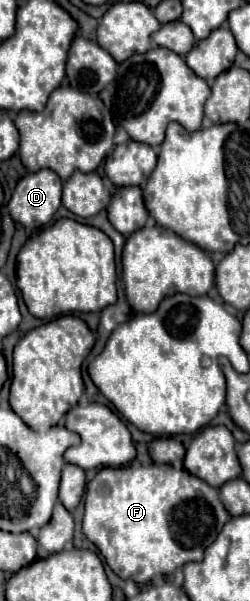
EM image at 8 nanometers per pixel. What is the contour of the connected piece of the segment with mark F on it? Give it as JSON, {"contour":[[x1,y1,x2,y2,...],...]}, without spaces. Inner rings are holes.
{"contour":[[168,464,102,468,102,470,94,476,94,480,88,484,88,488,86,488,84,506,86,506,86,510,84,510,84,524,82,524,84,536,98,546,98,550,100,550,102,556,106,558,106,564,112,568,112,572,114,572,116,576,120,576,122,580,132,578,132,580,138,582,138,584,146,584,146,582,150,582,154,576,168,576,168,574,172,574,176,568,184,566,186,562,200,562,202,556,204,556,204,550,212,544,212,540,220,534,222,526,224,526,224,524,228,522,228,518,230,518,230,514,224,510,224,506,222,506,222,502,220,502,220,496,218,496,218,490,216,490,216,488,212,488,212,486,206,484,204,480,192,476,190,472,186,472,186,470,176,470,176,468,168,466]]}

